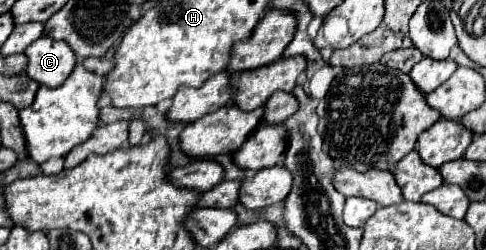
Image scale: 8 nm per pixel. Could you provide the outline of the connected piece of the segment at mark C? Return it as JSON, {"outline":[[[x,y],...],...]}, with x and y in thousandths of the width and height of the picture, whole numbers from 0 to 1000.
{"outline":[[[82,148],[49,212],[58,228],[53,300],[95,348],[123,348],[156,268],[144,180],[103,148]]]}

